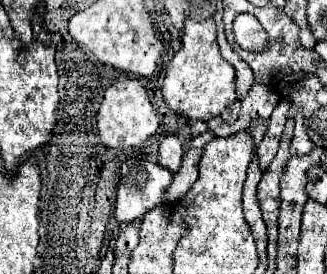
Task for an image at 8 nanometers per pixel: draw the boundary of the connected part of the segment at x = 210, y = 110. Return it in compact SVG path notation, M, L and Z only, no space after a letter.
M212 18L204 22L186 20L182 30L182 48L174 54L166 68L162 94L166 104L174 112L184 114L188 120L208 120L212 116L218 116L228 104L236 100L234 76L236 76L234 68L220 56L214 20Z

